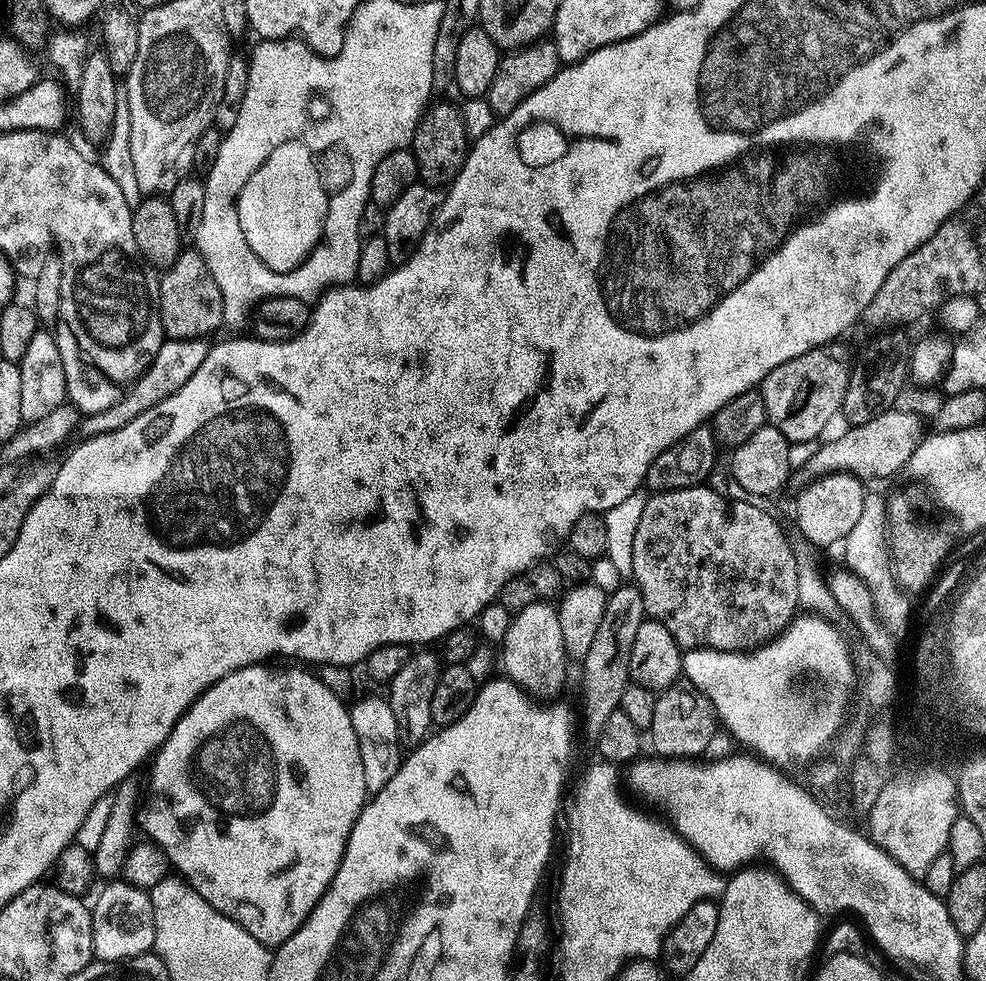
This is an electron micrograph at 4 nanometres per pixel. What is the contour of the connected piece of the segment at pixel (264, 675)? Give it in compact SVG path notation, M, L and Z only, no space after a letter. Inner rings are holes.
M252 664L248 668L231 672L226 678L211 684L180 715L174 730L150 761L152 769L148 772L148 793L145 796L143 793L142 803L138 808L138 828L141 833L144 831L148 835L145 837L151 843L164 852L169 865L175 871L177 868L182 879L197 895L206 898L206 902L210 902L214 910L238 922L238 926L242 926L242 930L250 933L259 944L279 946L303 926L314 906L318 906L318 902L326 894L334 874L340 869L348 839L354 830L354 822L358 822L358 814L364 811L370 793L366 777L362 774L362 754L358 750L358 738L354 734L349 705L344 705L338 693L326 686L315 671L305 670L300 666L268 667L272 666Z

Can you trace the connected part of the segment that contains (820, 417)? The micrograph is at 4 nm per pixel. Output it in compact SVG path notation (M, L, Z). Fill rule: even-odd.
M839 344L835 345L836 356L828 352L832 350L827 347L815 348L798 358L790 358L790 362L782 362L782 366L774 366L758 386L765 402L767 423L793 444L819 441L825 435L823 432L828 423L841 415L854 356L848 353L846 345Z

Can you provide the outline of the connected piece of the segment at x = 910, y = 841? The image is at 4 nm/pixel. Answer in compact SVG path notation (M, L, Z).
M917 767L917 772L907 770L902 778L888 785L876 810L871 814L873 841L902 870L914 877L922 878L934 862L946 851L950 838L950 826L954 826L958 815L955 779L939 767L926 769Z

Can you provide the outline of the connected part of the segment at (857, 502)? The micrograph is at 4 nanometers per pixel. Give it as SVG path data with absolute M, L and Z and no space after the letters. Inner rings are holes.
M831 472L828 476L809 480L799 491L796 496L796 524L801 534L810 543L828 548L831 544L839 545L843 542L857 525L862 513L866 484L848 472Z

